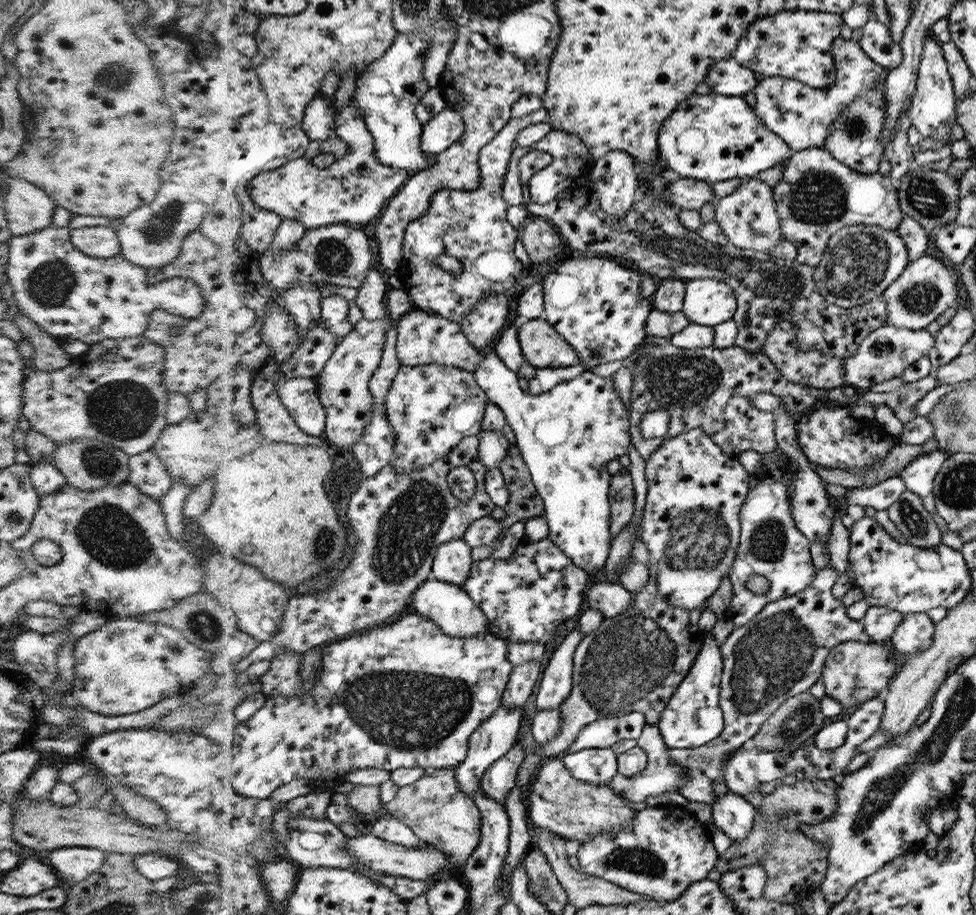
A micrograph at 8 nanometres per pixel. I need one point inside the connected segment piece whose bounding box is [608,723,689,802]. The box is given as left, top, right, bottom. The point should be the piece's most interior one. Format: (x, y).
(660, 776)

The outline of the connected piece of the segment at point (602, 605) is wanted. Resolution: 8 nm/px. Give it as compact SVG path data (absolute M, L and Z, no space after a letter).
M596 584L586 589L587 606L602 612L605 617L626 613L633 604L632 593L616 584Z

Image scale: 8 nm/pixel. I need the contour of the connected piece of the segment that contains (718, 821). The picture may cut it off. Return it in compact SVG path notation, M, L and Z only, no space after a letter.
M732 791L719 796L713 804L712 824L735 842L742 842L752 833L757 815L753 803Z

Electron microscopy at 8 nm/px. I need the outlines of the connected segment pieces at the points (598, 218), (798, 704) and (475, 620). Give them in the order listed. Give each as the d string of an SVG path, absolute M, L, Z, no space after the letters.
M534 150L525 154L519 162L519 173L520 173L520 180L522 185L522 190L524 191L524 201L522 205L523 211L527 212L531 217L540 217L540 219L547 220L552 222L554 226L558 229L558 232L561 232L561 235L564 236L566 242L570 245L570 252L585 254L587 256L599 256L600 258L610 258L610 259L622 259L624 262L629 263L629 266L634 268L636 271L640 271L643 275L648 277L652 277L654 280L659 281L663 279L682 279L682 280L689 280L689 279L699 279L699 278L711 278L716 280L724 281L726 284L729 284L734 292L737 295L737 312L733 316L735 323L737 324L738 334L736 335L736 340L734 346L746 349L750 353L762 353L763 342L766 340L766 337L770 334L770 332L774 332L774 328L776 324L782 321L794 321L794 324L797 326L797 332L795 335L797 336L797 347L802 349L803 351L820 351L822 354L826 354L826 356L834 356L836 358L846 359L849 357L856 356L856 352L858 352L860 343L873 331L881 326L887 324L887 314L888 314L888 307L884 297L882 295L877 296L876 299L869 300L864 304L860 304L858 306L852 306L850 308L844 308L838 306L836 304L832 304L828 302L824 297L822 297L819 293L818 287L815 285L816 280L814 280L814 271L815 268L806 264L800 264L795 261L791 260L784 260L778 257L775 257L772 254L768 254L765 252L754 252L753 250L746 250L745 248L738 248L736 245L732 245L731 243L725 244L724 246L720 244L712 244L707 240L704 240L697 231L688 230L684 225L681 224L679 220L679 212L680 210L672 205L667 198L664 199L654 199L651 194L647 194L647 192L642 192L641 190L637 190L634 195L634 203L632 203L632 207L630 207L630 211L626 212L623 218L618 219L618 217L614 217L612 215L606 214L605 211L600 209L600 203L598 203L597 194L595 191L595 187L593 183L582 184L577 186L576 188L570 189L563 194L557 196L555 200L548 202L547 204L537 204L536 202L532 202L531 196L529 193L528 183L529 180L538 172L538 170L542 170L545 166L548 166L552 162L552 155L548 154L547 152Z
M809 691L786 699L773 713L759 731L752 737L756 749L766 752L791 751L804 743L812 741L814 735L823 727L825 716L821 711L821 701Z
M433 577L418 589L411 606L425 619L434 620L434 623L438 623L442 627L442 631L450 636L470 638L479 632L489 631L489 620L478 603L474 602L464 587L453 583L440 581Z

